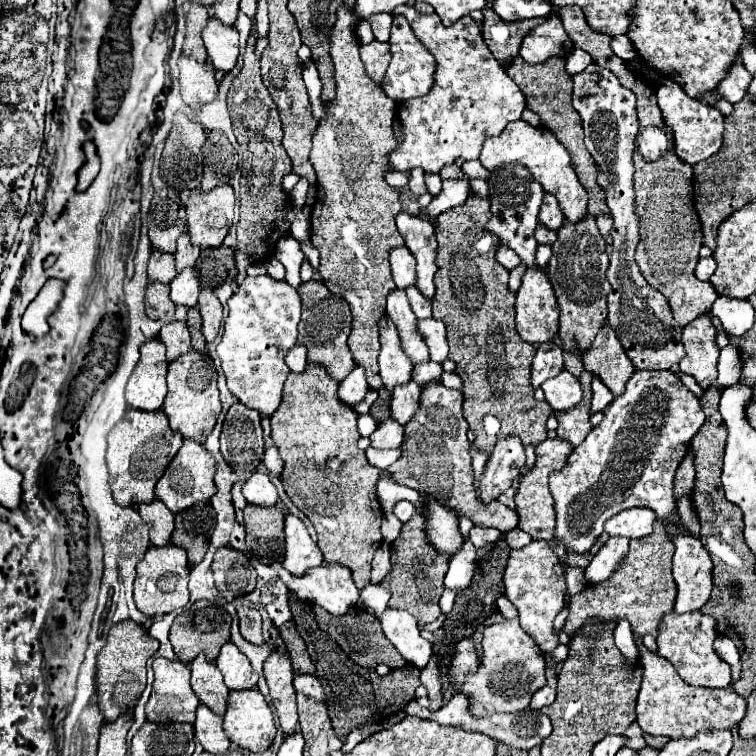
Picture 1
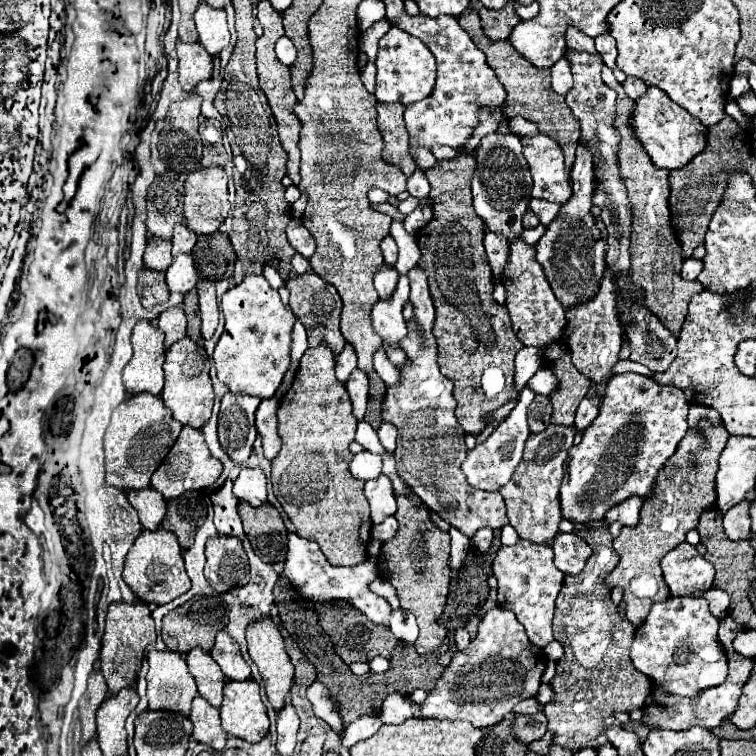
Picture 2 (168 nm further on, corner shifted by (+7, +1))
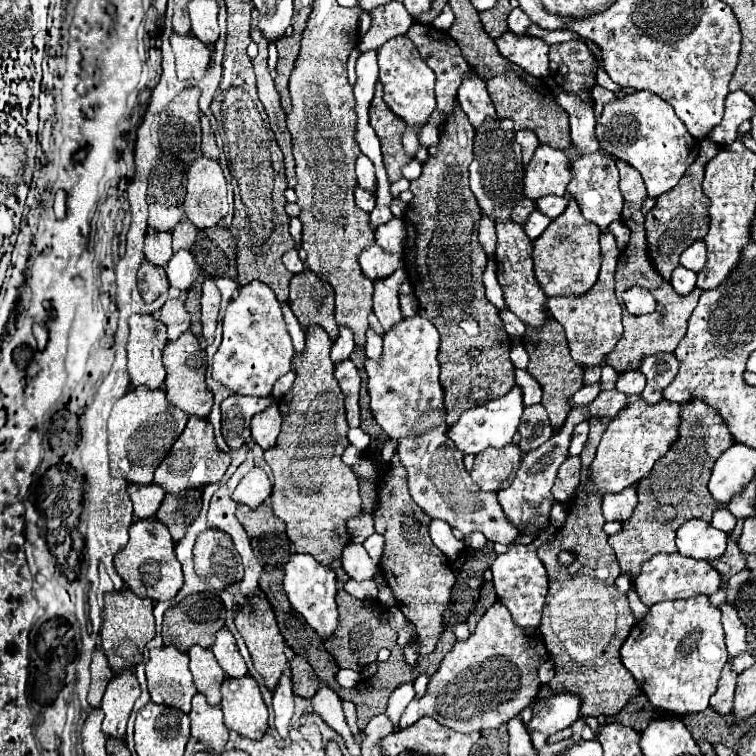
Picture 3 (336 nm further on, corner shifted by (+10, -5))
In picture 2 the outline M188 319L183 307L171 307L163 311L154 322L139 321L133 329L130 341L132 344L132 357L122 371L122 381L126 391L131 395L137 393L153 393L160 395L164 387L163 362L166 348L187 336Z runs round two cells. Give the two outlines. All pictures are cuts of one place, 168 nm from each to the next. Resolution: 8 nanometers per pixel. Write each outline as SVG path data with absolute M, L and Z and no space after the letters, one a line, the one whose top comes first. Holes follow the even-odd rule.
M176 306L166 309L158 315L155 324L165 334L164 345L166 348L187 336L188 319L183 307Z
M139 321L130 341L132 357L122 371L122 381L131 395L153 393L160 395L164 387L163 362L165 334L155 321Z

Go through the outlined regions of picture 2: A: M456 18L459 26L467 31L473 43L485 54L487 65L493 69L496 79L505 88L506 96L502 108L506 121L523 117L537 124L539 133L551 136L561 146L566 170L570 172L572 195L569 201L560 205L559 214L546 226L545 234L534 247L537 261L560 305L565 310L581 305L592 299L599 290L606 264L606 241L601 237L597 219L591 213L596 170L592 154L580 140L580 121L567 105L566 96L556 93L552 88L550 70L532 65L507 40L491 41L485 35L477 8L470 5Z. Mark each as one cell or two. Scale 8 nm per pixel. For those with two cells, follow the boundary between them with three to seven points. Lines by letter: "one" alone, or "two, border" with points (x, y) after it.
A: two, border (580, 140), (576, 145), (570, 171)

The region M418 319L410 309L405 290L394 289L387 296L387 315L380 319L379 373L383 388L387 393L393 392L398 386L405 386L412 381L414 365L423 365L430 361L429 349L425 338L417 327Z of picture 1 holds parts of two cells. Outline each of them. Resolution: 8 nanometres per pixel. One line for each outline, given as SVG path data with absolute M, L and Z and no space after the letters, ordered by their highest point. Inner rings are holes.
M394 289L388 293L386 317L396 325L401 350L412 361L412 365L423 365L430 361L426 340L419 332L418 319L410 309L405 290Z
M386 316L381 318L379 329L381 342L379 373L382 377L383 388L387 393L391 393L396 387L408 385L412 381L414 365L401 350L400 338L392 320Z

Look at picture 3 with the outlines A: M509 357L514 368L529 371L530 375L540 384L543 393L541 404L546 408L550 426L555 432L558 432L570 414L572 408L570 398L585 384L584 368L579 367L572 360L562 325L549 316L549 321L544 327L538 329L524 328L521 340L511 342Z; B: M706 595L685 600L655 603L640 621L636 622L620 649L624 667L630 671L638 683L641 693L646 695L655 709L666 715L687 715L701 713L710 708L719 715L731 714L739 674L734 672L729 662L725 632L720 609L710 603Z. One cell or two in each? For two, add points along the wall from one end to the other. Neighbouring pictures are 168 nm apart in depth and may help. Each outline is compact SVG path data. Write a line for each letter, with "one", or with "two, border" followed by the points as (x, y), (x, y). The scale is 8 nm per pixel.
A: two, border (521, 340), (520, 342), (528, 355), (528, 370)
B: two, border (728, 662), (721, 668), (717, 689), (708, 700), (709, 707)

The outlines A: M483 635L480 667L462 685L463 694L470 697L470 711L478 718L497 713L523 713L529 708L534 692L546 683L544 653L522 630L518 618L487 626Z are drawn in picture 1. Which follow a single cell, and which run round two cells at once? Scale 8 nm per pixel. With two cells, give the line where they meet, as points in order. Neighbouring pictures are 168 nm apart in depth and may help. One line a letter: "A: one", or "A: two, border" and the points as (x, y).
A: one

